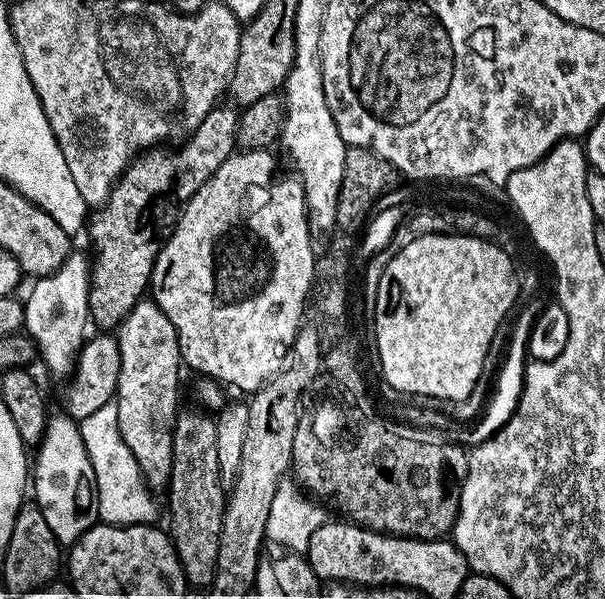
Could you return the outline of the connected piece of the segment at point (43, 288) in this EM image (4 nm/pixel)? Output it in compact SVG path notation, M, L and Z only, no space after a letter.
M72 251L68 255L68 258L65 259L62 267L60 267L59 270L53 271L53 273L49 274L47 277L38 278L33 285L35 286L32 287L31 294L29 294L28 297L25 297L25 319L23 320L23 323L25 326L26 336L30 337L31 340L34 341L38 356L41 358L41 361L43 357L44 363L47 364L48 371L51 373L56 373L56 375L59 377L64 376L63 378L66 378L74 369L76 358L79 356L80 350L84 346L85 335L83 335L83 332L86 331L87 325L89 329L89 314L87 312L87 308L89 307L89 287L91 286L91 261L89 260L88 254L86 257L86 255L83 253Z

